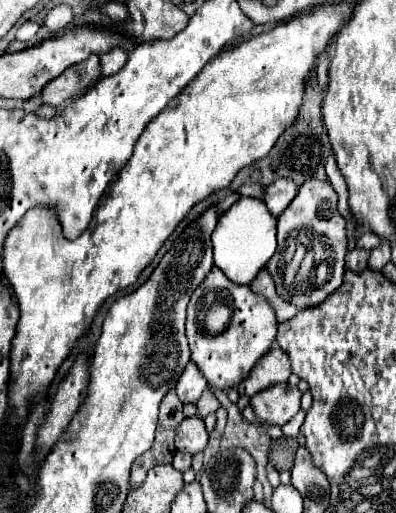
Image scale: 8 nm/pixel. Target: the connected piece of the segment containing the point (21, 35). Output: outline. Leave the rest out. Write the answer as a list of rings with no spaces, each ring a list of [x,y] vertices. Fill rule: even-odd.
[[[26,21],[24,25],[18,27],[16,31],[16,41],[26,42],[36,33],[36,23],[32,21]]]

